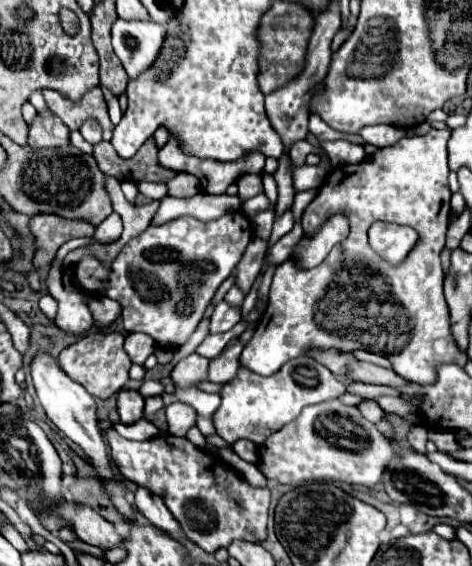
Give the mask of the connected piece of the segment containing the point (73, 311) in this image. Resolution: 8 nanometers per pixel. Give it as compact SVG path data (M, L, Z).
M93 237L74 238L65 242L53 264L51 264L51 270L49 270L49 276L47 276L47 286L51 286L51 296L57 300L59 304L59 310L57 310L57 316L55 316L55 326L61 328L63 332L67 334L75 334L75 336L81 336L81 334L87 334L89 328L93 328L93 316L89 312L89 308L85 306L83 302L83 296L79 290L67 290L63 288L61 284L61 276L63 276L63 270L61 270L61 264L63 264L63 256L76 248L92 245L95 243L105 244L112 243L111 241L95 241Z

